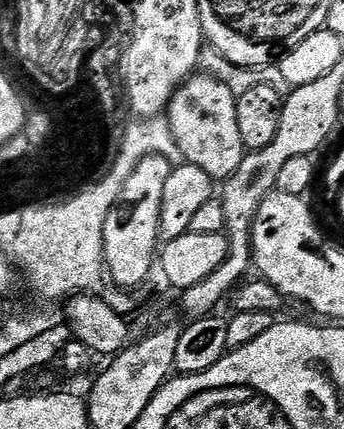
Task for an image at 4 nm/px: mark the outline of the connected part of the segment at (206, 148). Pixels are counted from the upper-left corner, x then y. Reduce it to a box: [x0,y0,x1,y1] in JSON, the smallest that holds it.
[165,73,245,181]

